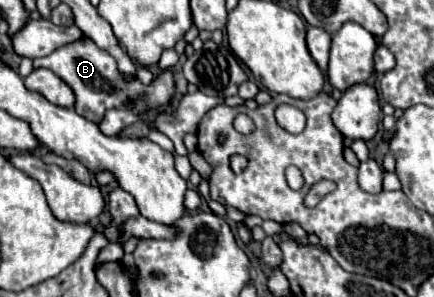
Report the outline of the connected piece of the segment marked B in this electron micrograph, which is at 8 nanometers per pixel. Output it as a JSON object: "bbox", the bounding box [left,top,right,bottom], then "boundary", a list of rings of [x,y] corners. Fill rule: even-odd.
{"bbox":[33,34,175,124],"boundary":[[[83,34],[77,42],[69,42],[69,44],[61,46],[61,48],[57,48],[49,56],[33,60],[33,66],[35,68],[49,68],[61,80],[65,80],[73,88],[73,92],[75,92],[75,98],[77,98],[75,110],[83,118],[87,118],[87,120],[91,120],[95,124],[101,122],[105,110],[109,110],[109,108],[123,108],[127,102],[133,102],[133,110],[139,116],[143,116],[143,112],[147,108],[151,108],[151,106],[159,108],[161,104],[169,102],[173,92],[175,92],[173,74],[169,70],[161,72],[151,84],[143,84],[139,80],[125,82],[125,78],[117,70],[115,58],[109,56],[107,52],[103,52],[99,46],[95,46],[95,42],[87,34]]]}

